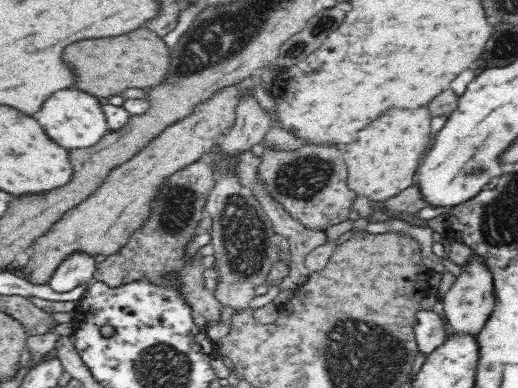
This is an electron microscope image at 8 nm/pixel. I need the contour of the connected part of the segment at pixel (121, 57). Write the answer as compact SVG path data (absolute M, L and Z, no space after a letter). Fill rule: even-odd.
M138 29L138 31L132 31L130 35L84 39L84 41L72 43L70 47L66 47L66 59L70 59L70 63L74 63L74 67L86 67L86 69L82 69L84 77L78 79L78 83L74 83L74 87L105 101L128 87L150 87L152 85L152 65L150 65L150 73L136 71L138 69L136 63L142 59L148 59L152 55L152 51L154 51L154 85L156 85L164 79L164 67L160 67L160 61L162 61L162 55L166 53L166 45L150 29ZM102 61L104 61L104 69L102 69Z

